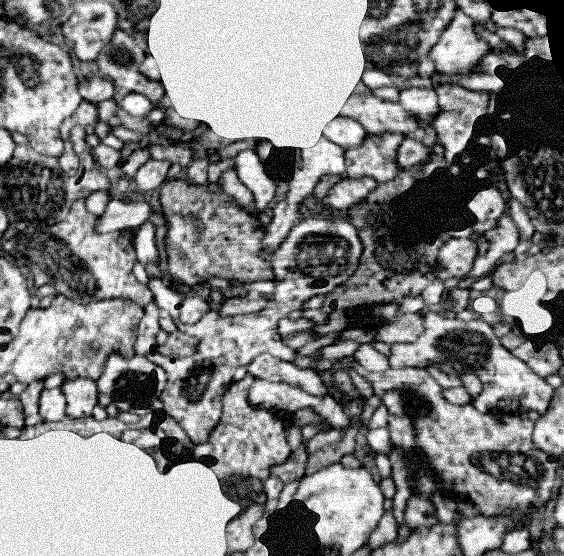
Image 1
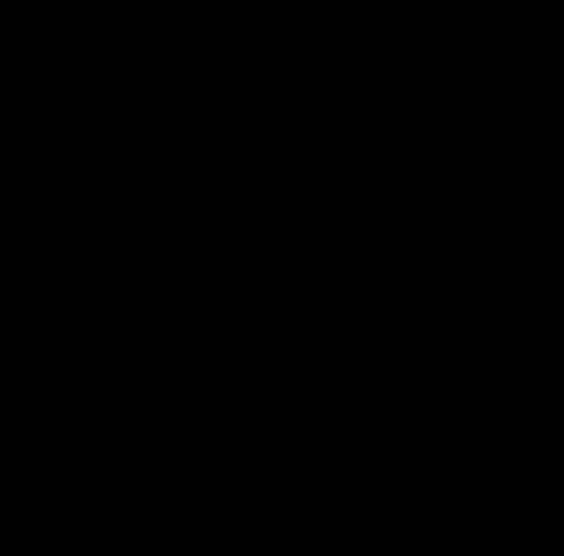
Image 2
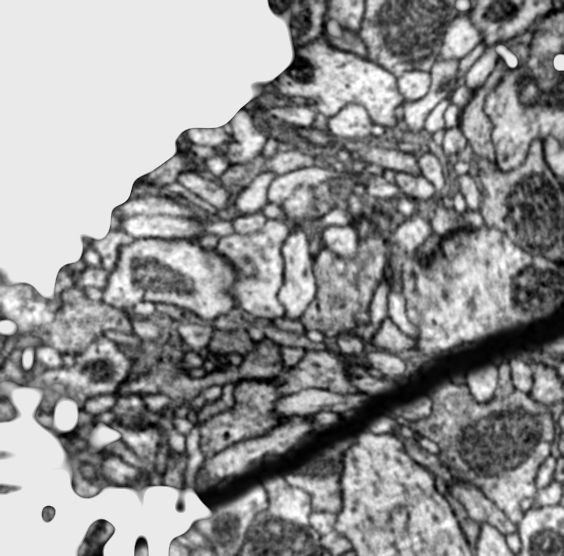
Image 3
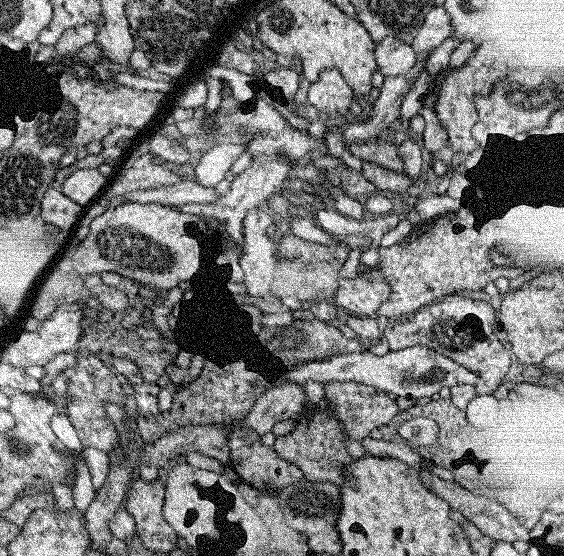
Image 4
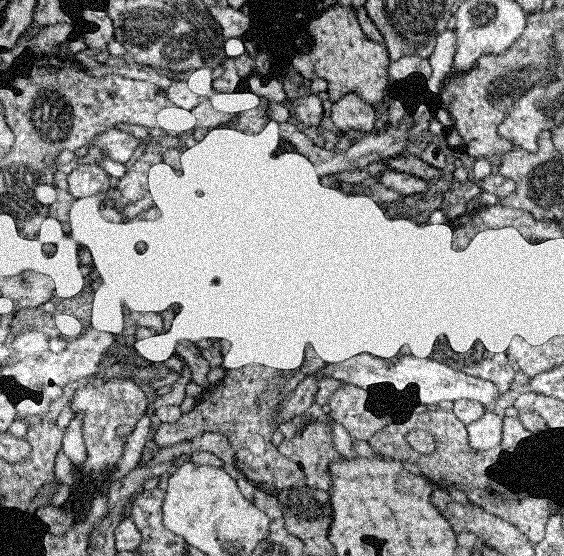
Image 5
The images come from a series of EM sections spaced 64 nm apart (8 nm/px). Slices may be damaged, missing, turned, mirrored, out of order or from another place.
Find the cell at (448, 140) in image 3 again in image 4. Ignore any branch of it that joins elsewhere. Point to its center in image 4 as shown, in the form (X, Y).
(434, 135)

